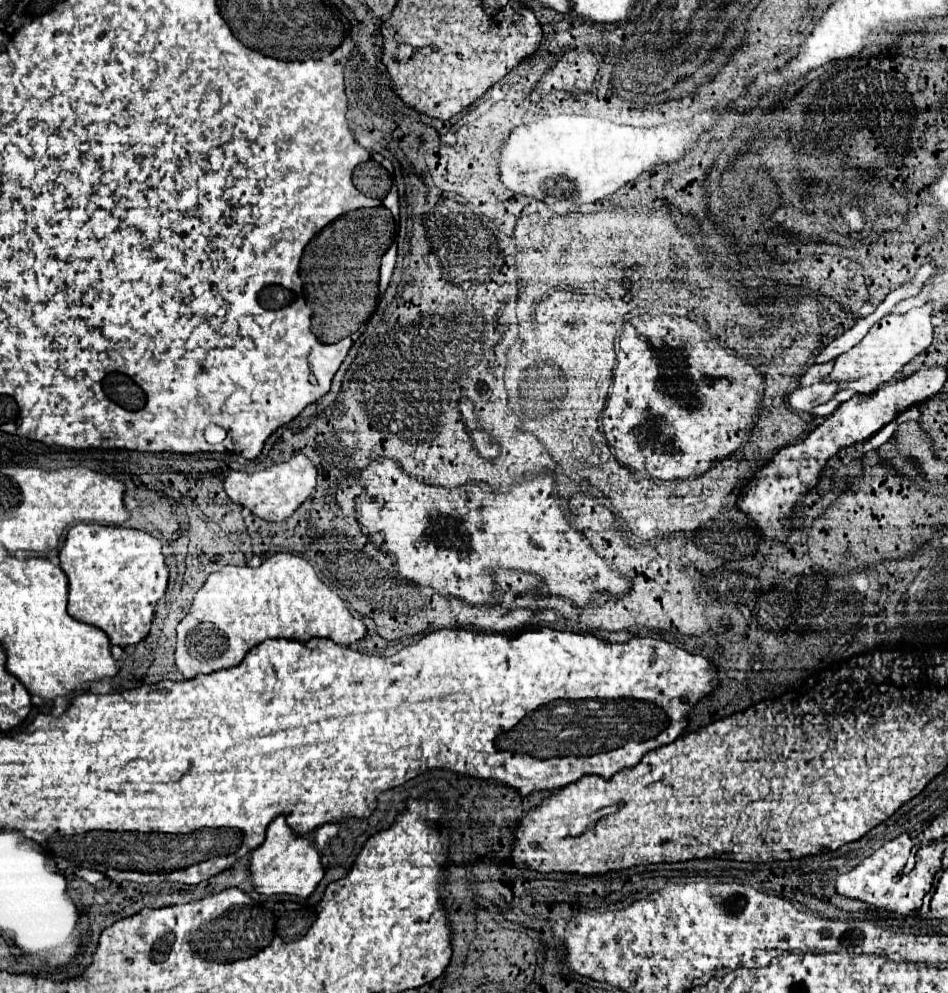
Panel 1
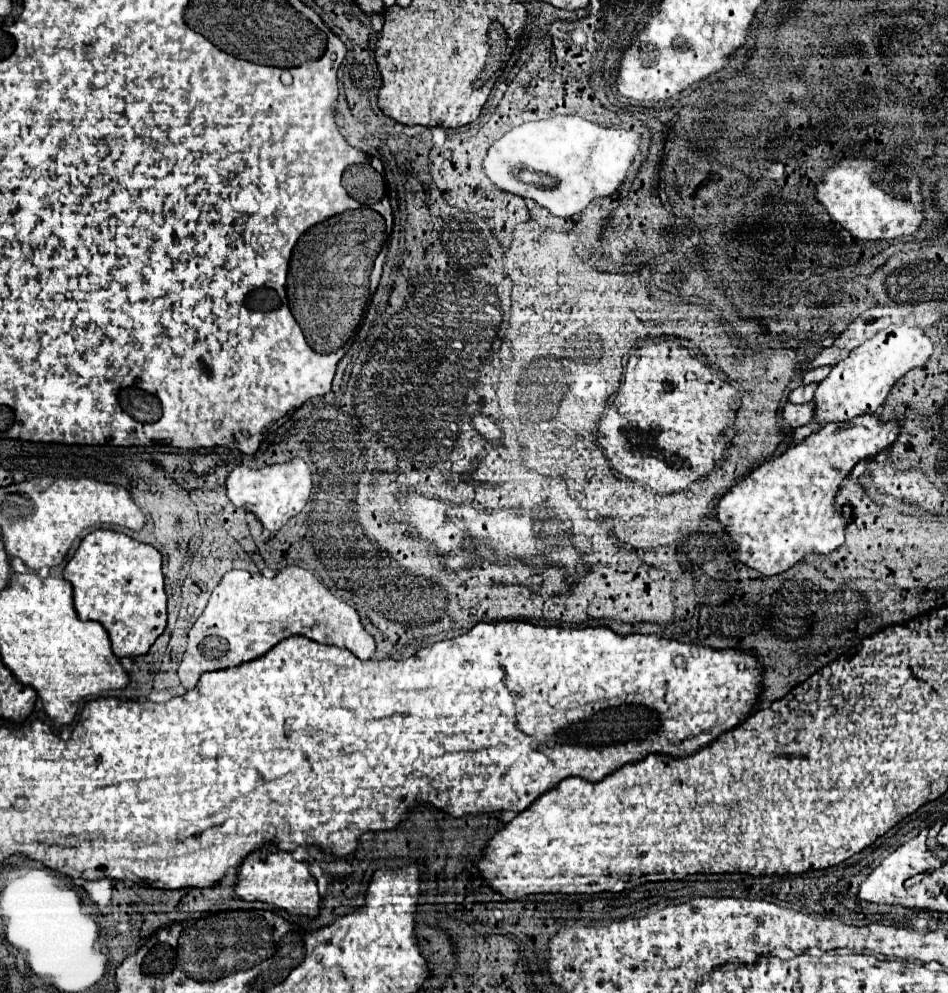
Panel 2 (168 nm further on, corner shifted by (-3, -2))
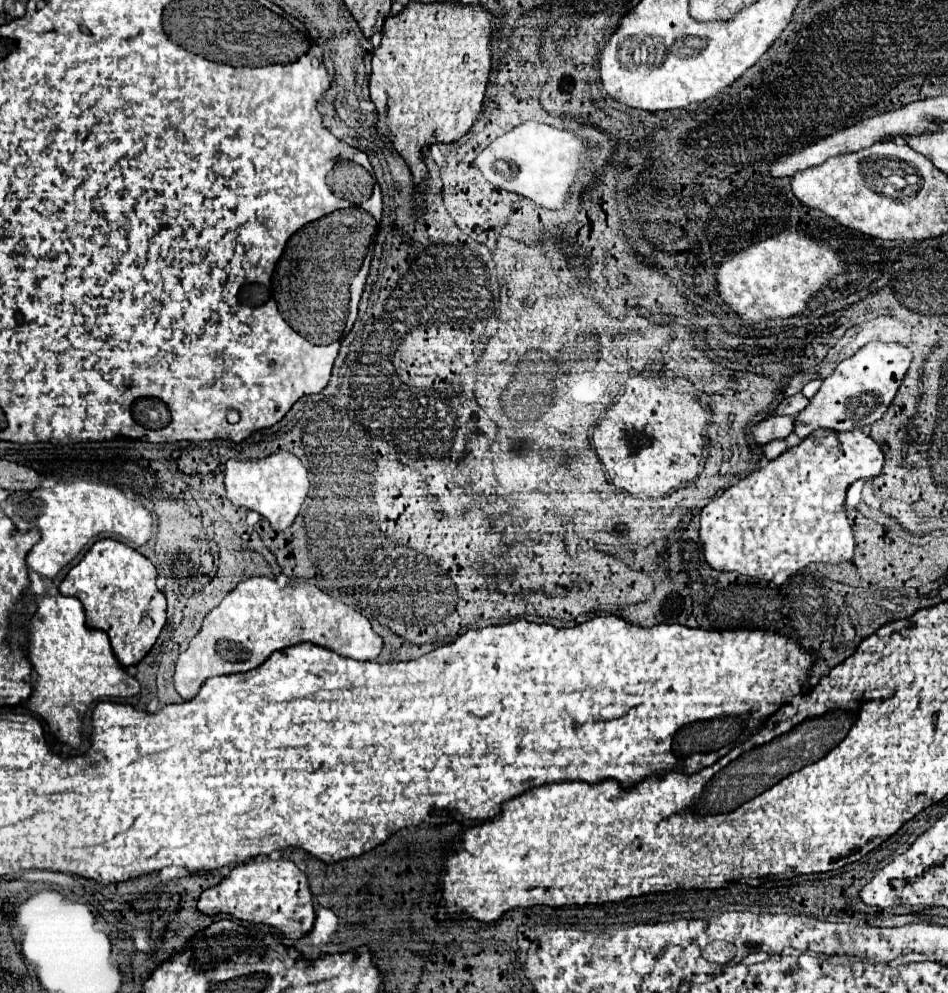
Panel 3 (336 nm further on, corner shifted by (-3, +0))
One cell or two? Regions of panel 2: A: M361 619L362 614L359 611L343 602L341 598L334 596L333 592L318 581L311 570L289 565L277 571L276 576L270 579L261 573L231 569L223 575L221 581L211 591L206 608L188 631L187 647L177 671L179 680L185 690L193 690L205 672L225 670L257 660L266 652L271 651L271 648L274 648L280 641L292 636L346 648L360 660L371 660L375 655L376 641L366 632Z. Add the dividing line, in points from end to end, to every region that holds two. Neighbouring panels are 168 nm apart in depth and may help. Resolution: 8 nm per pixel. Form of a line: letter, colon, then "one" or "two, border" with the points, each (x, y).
A: one

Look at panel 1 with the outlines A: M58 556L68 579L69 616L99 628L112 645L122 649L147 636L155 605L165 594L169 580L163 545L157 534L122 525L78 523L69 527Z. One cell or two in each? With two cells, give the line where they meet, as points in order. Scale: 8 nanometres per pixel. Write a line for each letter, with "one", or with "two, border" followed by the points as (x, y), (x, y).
A: one

